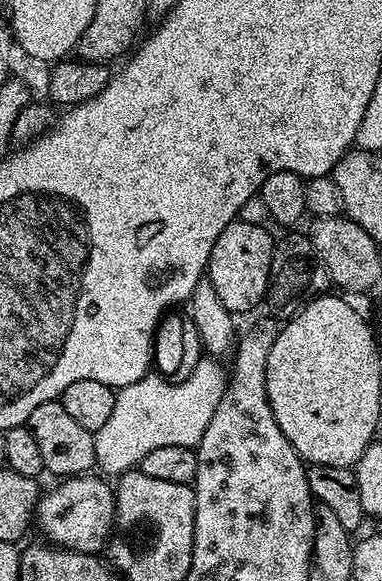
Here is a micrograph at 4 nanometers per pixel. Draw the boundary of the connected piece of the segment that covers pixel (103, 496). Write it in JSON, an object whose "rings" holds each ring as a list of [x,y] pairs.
{"rings":[[[98,474],[72,476],[55,483],[58,485],[51,492],[43,491],[39,495],[36,509],[36,528],[39,528],[46,535],[43,537],[49,543],[59,548],[69,548],[71,552],[91,554],[101,553],[107,547],[112,536],[110,531],[115,531],[116,521],[114,519],[114,488],[111,485],[106,485],[104,481],[106,480]]]}

